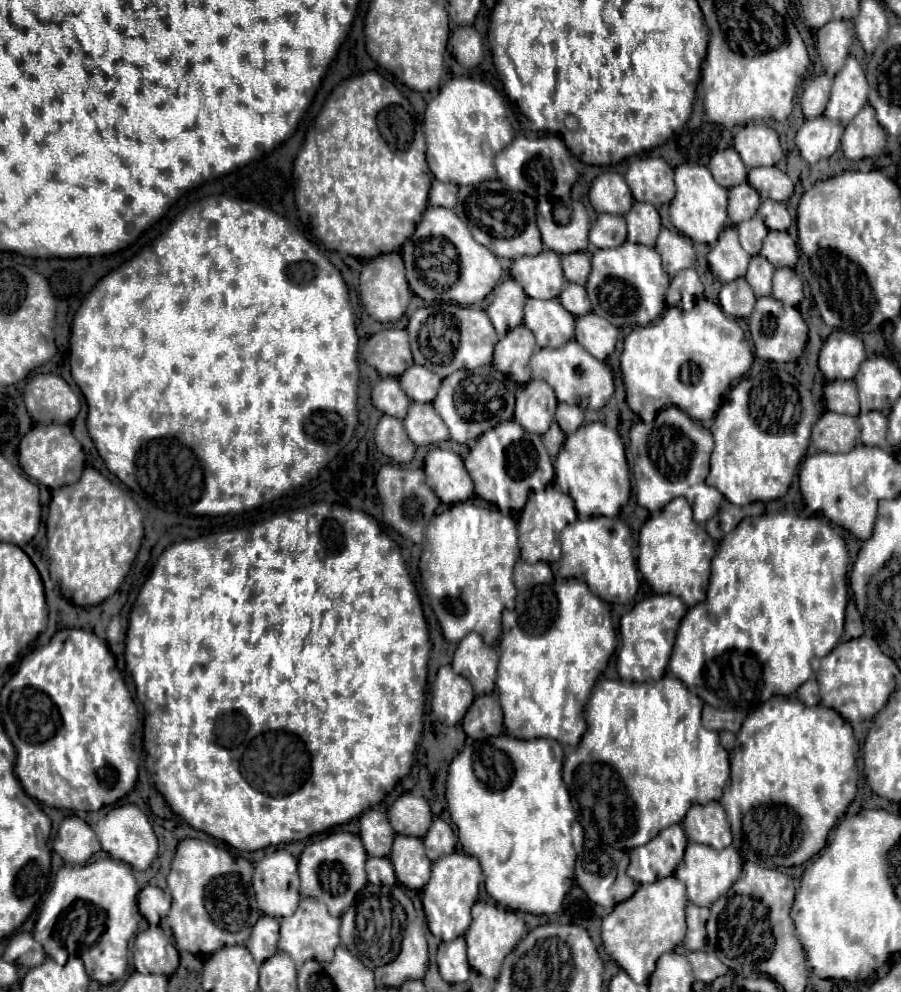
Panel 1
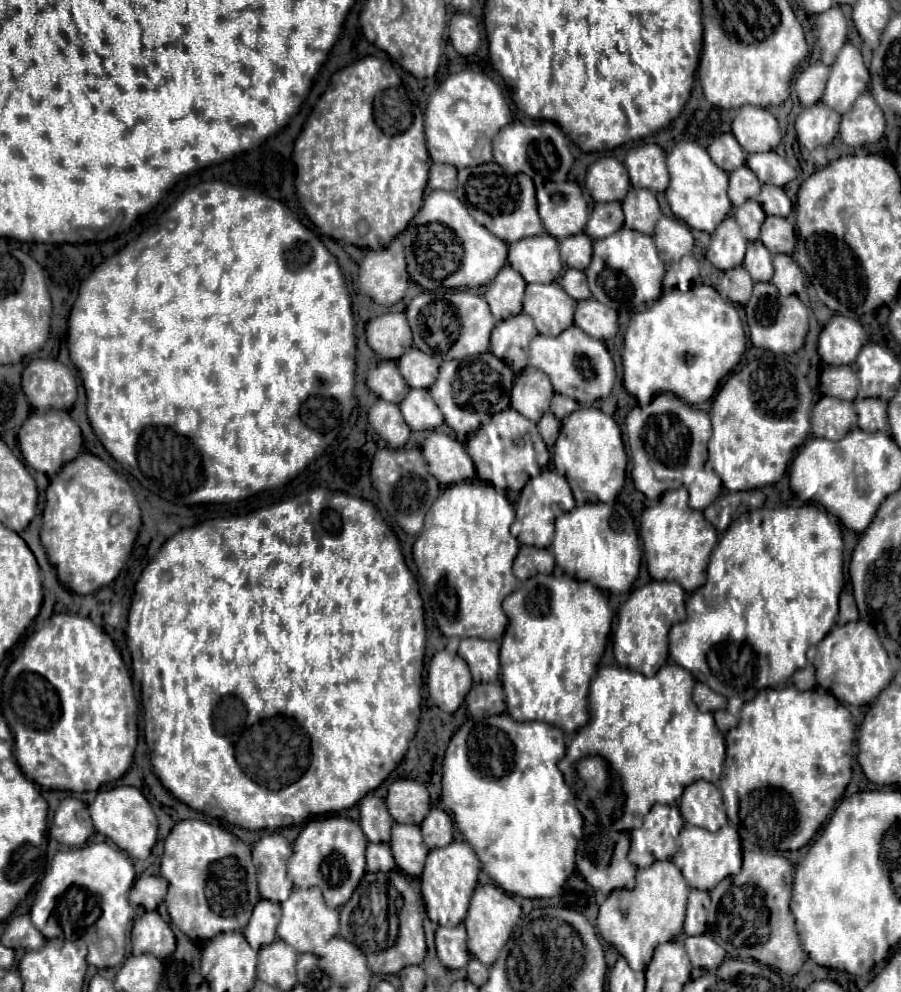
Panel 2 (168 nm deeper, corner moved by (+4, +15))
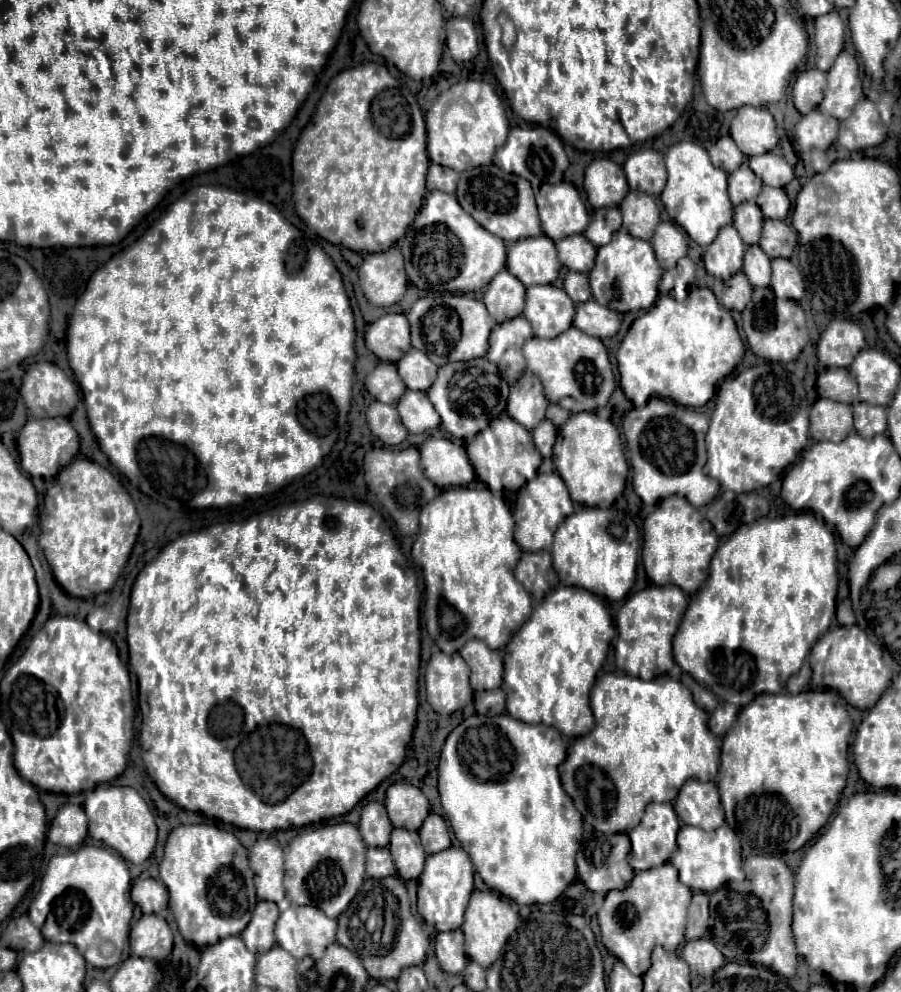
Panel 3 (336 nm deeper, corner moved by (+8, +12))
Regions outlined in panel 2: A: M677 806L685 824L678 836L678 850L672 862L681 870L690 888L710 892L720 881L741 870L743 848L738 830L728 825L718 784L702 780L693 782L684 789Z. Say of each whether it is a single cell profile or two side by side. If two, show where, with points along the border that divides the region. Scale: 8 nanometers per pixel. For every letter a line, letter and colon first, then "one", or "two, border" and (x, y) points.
A: two, border (685, 823), (701, 826), (711, 831), (715, 831), (727, 824)

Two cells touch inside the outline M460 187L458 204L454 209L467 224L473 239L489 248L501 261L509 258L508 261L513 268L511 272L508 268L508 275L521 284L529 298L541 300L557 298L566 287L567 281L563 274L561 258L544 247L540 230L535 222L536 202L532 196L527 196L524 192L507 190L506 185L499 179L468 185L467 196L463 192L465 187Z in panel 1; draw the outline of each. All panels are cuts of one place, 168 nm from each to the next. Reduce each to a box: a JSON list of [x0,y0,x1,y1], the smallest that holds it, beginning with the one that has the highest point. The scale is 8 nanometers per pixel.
[[455,179,544,262],[508,248,567,300]]

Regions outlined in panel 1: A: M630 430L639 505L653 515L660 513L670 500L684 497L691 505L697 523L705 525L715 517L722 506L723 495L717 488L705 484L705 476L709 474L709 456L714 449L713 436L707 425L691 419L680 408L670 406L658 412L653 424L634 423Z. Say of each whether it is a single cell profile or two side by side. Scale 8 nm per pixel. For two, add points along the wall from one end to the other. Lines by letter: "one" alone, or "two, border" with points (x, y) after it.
A: one

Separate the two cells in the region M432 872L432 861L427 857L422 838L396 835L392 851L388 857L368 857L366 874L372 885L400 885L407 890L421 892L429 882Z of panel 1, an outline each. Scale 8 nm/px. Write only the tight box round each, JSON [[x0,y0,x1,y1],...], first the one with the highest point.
[[388,835,432,892],[366,857,398,886]]

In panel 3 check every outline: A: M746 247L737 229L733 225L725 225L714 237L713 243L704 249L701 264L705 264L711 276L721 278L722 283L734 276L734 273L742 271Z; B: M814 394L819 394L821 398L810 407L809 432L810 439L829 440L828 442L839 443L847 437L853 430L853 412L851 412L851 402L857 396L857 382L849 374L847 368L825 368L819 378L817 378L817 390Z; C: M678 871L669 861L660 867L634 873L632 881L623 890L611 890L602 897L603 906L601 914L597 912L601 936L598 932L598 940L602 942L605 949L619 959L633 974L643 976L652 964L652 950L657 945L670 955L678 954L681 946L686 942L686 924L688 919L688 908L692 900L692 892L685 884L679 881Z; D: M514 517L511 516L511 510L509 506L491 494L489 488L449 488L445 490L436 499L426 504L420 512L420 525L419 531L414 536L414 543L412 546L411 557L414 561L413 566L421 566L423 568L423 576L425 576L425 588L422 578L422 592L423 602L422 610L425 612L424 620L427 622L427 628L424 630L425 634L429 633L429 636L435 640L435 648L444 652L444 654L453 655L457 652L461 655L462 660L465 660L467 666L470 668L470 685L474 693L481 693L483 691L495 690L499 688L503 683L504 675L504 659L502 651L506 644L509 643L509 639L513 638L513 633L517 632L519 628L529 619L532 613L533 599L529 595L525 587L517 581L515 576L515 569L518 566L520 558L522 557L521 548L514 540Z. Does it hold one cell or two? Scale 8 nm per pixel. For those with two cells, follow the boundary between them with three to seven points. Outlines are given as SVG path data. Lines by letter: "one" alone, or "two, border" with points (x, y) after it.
A: one
B: two, border (821, 398), (826, 397), (848, 404)
C: one
D: two, border (502, 650), (500, 648), (492, 649), (480, 639), (474, 638), (470, 639), (459, 652)

